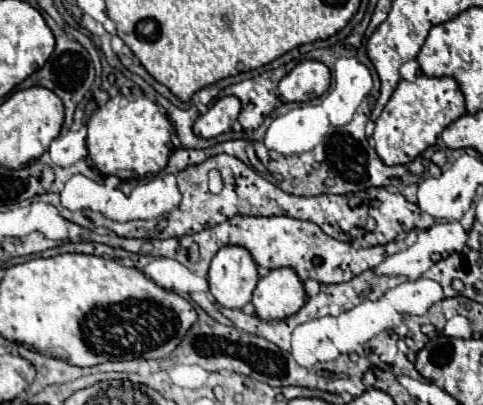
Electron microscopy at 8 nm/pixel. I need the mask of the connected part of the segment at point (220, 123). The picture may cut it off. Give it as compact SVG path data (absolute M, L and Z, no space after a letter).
M222 97L208 107L204 115L194 123L194 133L204 139L218 137L226 133L240 113L240 101L236 97Z

